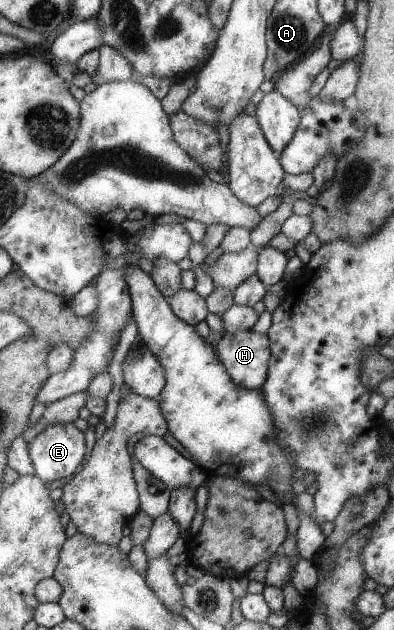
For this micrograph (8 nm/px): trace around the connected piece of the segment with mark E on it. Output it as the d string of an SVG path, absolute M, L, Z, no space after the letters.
M72 423L52 424L43 432L35 435L27 447L28 455L34 470L34 474L43 484L59 481L73 474L81 465L85 457L84 433L78 431Z

